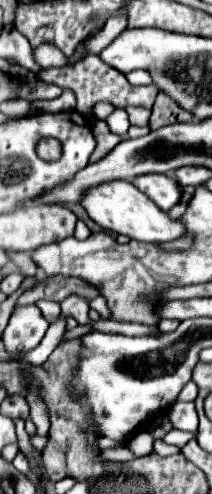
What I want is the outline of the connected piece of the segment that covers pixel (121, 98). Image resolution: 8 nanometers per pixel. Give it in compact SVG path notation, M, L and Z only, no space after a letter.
M87 56L81 62L77 62L75 66L65 66L65 68L47 68L41 70L37 74L37 80L47 82L47 84L57 84L59 88L67 88L75 94L77 98L77 112L89 116L91 108L95 102L109 102L115 108L127 108L127 106L141 106L141 108L153 108L155 96L157 96L157 86L149 84L149 86L131 86L127 82L127 78L117 72L115 68L111 68L109 64L105 64L99 56Z

